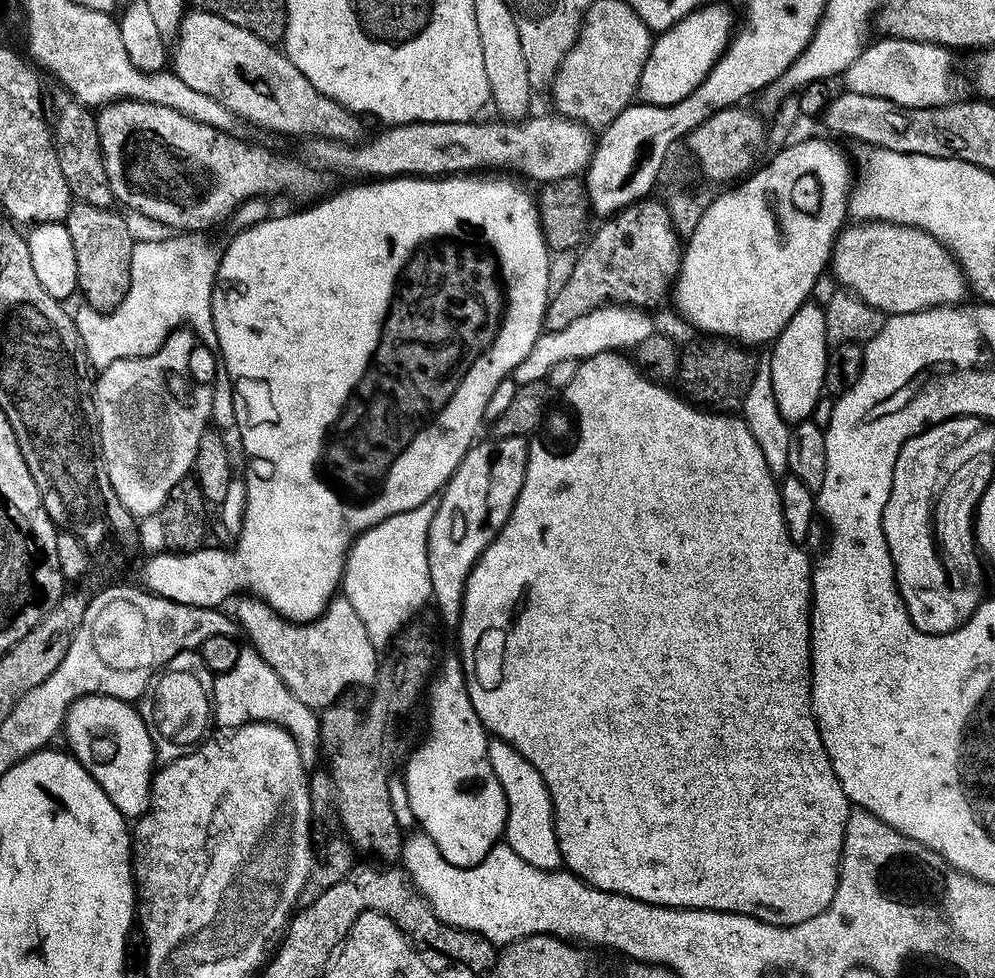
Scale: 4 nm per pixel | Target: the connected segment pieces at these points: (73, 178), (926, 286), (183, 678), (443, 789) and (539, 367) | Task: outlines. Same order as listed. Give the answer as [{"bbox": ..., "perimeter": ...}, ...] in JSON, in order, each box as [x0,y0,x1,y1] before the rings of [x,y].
[{"bbox":[50,86,114,208],"perimeter":[[[58,86],[56,88],[57,89],[52,94],[52,100],[51,100],[51,96],[50,96],[51,107],[52,107],[52,104],[54,107],[56,107],[56,120],[55,120],[55,116],[54,116],[52,133],[53,133],[53,145],[56,149],[56,157],[59,160],[59,165],[62,169],[63,177],[66,178],[67,185],[70,186],[70,190],[71,190],[73,199],[76,199],[79,203],[90,204],[90,205],[98,206],[99,208],[109,208],[113,205],[114,197],[112,195],[112,191],[110,190],[110,188],[108,186],[108,180],[105,179],[105,177],[104,177],[105,162],[104,162],[104,159],[102,158],[102,154],[101,154],[101,143],[98,140],[97,122],[96,122],[95,113],[90,108],[88,108],[87,105],[83,105],[79,100],[77,100],[75,97],[71,96],[67,89],[60,87],[60,86]]]},{"bbox":[830,220,970,316],"perimeter":[[[885,220],[849,223],[832,245],[830,272],[847,291],[860,296],[880,312],[893,316],[937,308],[943,304],[959,304],[970,292],[960,264],[933,236],[920,228],[891,224]]]},{"bbox":[138,651,213,762],"perimeter":[[[195,651],[178,654],[152,677],[147,692],[138,701],[140,717],[146,722],[152,745],[156,747],[157,761],[167,762],[185,756],[209,735],[208,727],[213,727],[213,717],[204,716],[203,710],[196,708],[196,668]]]},{"bbox":[404,659,508,868],"perimeter":[[[441,659],[426,689],[426,731],[411,749],[412,757],[404,768],[404,792],[408,795],[408,808],[413,818],[420,823],[419,831],[432,839],[446,862],[459,868],[481,864],[492,853],[492,847],[501,843],[504,835],[508,803],[488,761],[489,739],[484,723],[478,714],[474,714],[459,659]]]},{"bbox":[511,304,654,386],"perimeter":[[[606,304],[602,308],[584,312],[582,318],[574,318],[574,322],[570,322],[570,326],[566,326],[566,330],[541,332],[534,346],[530,348],[530,354],[526,354],[526,358],[522,358],[522,362],[518,362],[518,366],[514,366],[511,379],[518,386],[548,380],[551,372],[559,364],[566,363],[567,360],[579,362],[603,352],[634,350],[639,344],[646,342],[646,338],[654,335],[652,320],[648,316],[651,315],[647,311],[627,304]]]}]

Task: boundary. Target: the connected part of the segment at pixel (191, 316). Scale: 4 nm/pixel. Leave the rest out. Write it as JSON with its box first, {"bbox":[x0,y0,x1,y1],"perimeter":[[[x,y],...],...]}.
{"bbox":[74,234,218,370],"perimeter":[[[180,234],[177,240],[144,240],[133,243],[130,266],[130,290],[117,308],[99,312],[80,306],[74,319],[82,334],[89,365],[103,370],[119,360],[154,354],[169,332],[177,331],[185,320],[199,343],[215,345],[212,321],[212,289],[216,283],[218,252],[200,234]]]}

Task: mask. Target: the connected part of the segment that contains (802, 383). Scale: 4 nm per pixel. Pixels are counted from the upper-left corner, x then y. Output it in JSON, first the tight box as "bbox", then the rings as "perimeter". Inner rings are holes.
{"bbox":[770,302,829,422],"perimeter":[[[811,302],[803,304],[796,311],[794,318],[786,322],[786,326],[771,345],[770,374],[774,382],[774,398],[784,420],[799,422],[813,415],[812,411],[824,392],[829,347],[823,307]]]}

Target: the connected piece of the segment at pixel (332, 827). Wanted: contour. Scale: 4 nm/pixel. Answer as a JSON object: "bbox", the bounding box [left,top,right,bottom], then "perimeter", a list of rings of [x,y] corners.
{"bbox":[299,770,358,905],"perimeter":[[[321,770],[313,771],[310,776],[310,787],[312,789],[312,869],[306,878],[306,884],[300,891],[299,903],[301,905],[314,902],[314,898],[321,896],[330,886],[342,882],[346,874],[357,863],[358,856],[354,851],[348,835],[344,833],[344,826],[340,818],[338,807],[338,784],[333,779],[331,772]]]}

